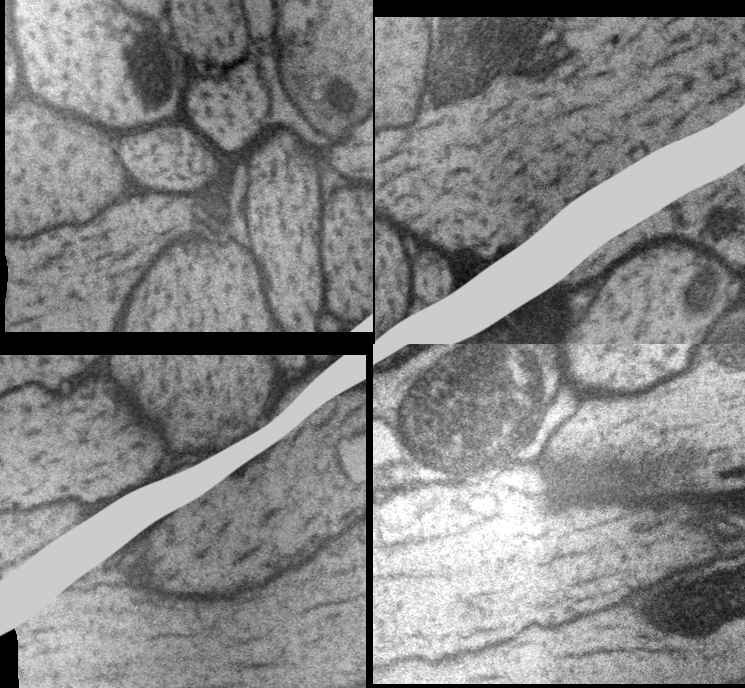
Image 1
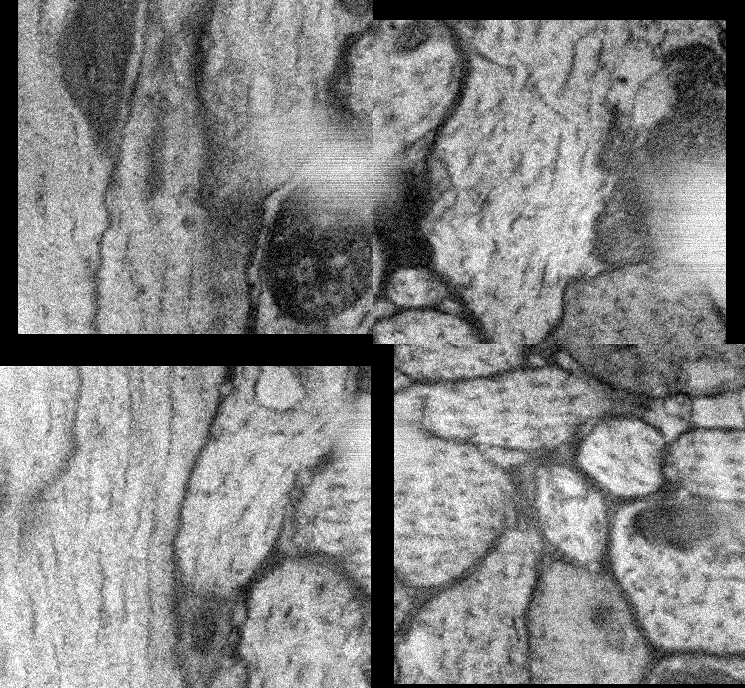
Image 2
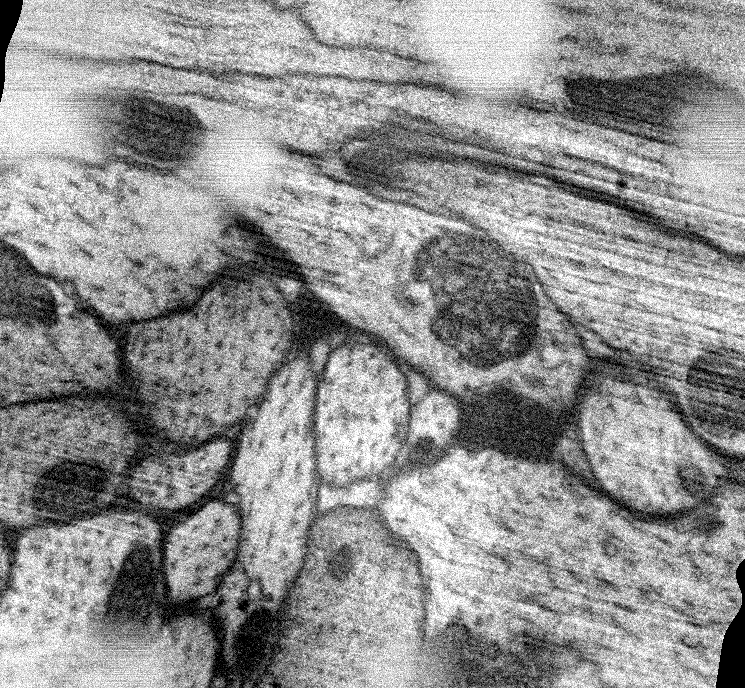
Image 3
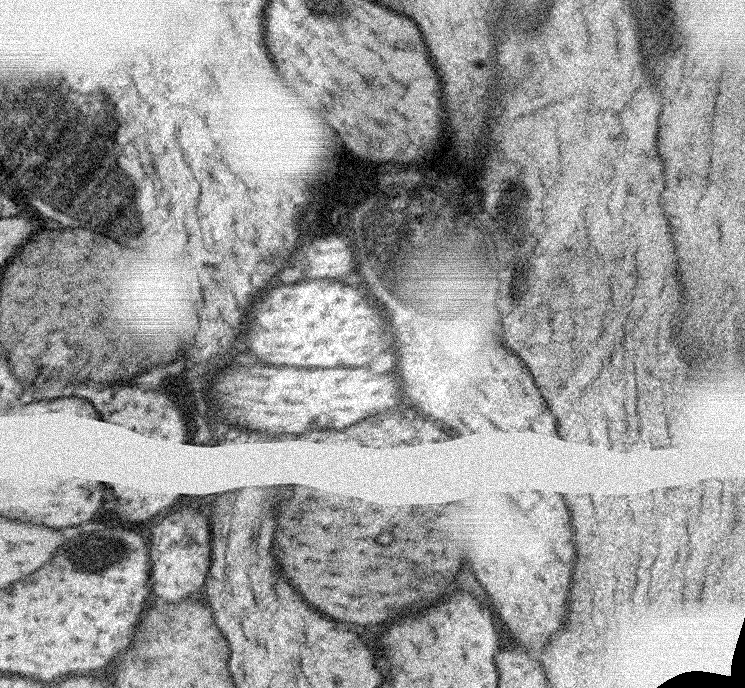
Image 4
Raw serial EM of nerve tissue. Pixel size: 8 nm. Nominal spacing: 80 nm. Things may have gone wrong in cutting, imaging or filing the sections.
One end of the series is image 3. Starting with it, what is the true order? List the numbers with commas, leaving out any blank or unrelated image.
3, 2, 1, 4

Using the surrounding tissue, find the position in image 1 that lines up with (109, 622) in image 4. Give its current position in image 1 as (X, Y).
(76, 88)

